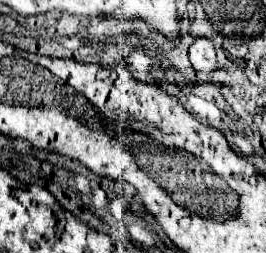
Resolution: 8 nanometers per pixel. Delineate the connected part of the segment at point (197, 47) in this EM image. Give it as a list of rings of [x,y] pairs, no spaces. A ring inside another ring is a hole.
[[[195,40],[189,48],[189,60],[199,72],[209,72],[216,64],[216,51],[211,40]]]

